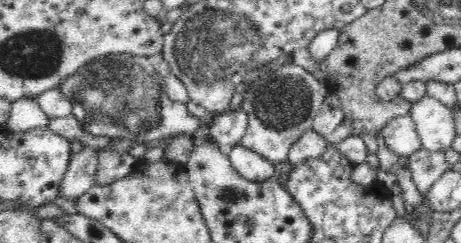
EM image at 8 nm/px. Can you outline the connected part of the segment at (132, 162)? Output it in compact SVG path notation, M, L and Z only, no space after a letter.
M109 148L100 150L96 184L98 186L111 185L111 183L127 177L134 171L137 162L129 153L121 153L117 150L109 150Z

